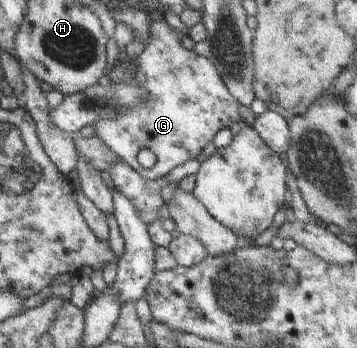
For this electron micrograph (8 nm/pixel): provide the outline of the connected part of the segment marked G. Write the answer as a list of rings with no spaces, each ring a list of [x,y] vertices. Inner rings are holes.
[[[162,19],[152,20],[150,45],[134,59],[125,57],[124,67],[114,66],[110,73],[108,81],[116,85],[138,81],[148,91],[148,101],[126,107],[116,119],[94,123],[95,135],[148,181],[160,179],[174,167],[196,159],[216,132],[240,120],[240,105],[224,87],[214,63],[207,57],[193,56],[193,50],[184,49],[175,37],[175,29],[170,28],[163,26]],[[130,65],[139,65],[139,68],[134,71]],[[143,148],[154,154],[155,163],[150,168],[138,163],[138,153]]]

